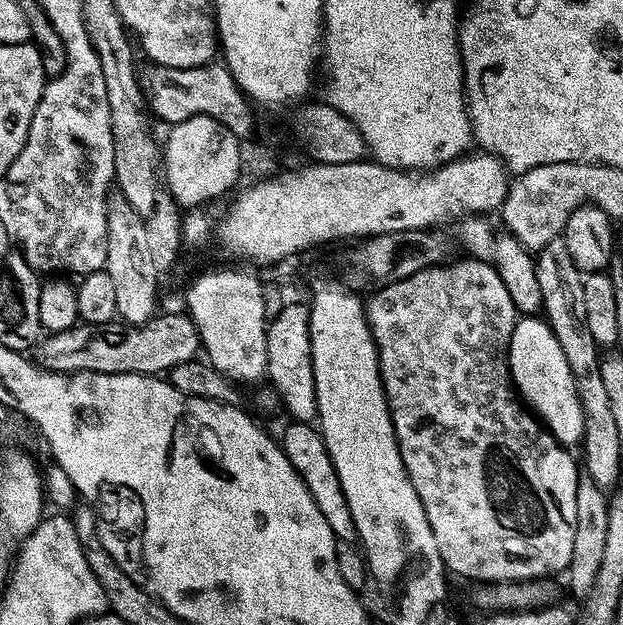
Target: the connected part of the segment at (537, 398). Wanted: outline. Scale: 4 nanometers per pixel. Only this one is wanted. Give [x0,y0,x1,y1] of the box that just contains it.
[508,319,587,445]

